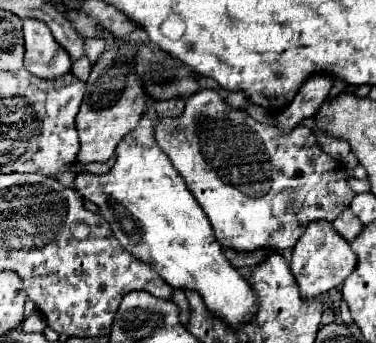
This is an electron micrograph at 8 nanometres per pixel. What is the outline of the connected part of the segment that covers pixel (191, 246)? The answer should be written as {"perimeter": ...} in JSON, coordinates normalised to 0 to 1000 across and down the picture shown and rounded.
{"perimeter":[[[391,332],[375,338],[354,391],[311,420],[295,496],[279,507],[215,501],[199,513],[199,548],[226,583],[263,601],[263,624],[290,647],[316,711],[407,776],[449,834],[524,845],[556,910],[588,921],[604,945],[636,950],[668,933],[684,904],[673,845],[609,770],[588,711],[566,688],[545,618],[418,426],[407,356]]]}

